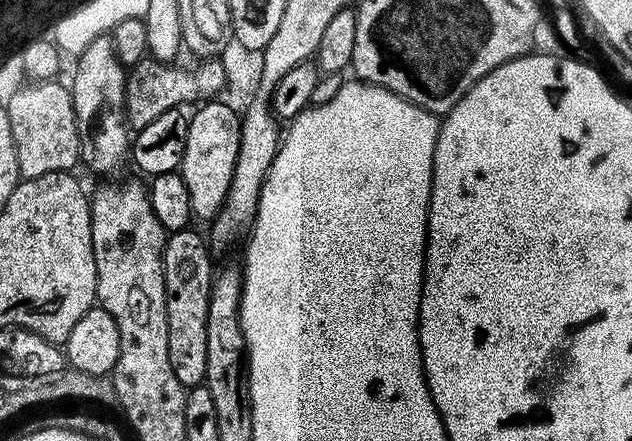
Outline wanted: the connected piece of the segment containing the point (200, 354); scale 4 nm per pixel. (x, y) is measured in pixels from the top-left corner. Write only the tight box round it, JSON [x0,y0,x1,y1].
[164,227,214,387]

